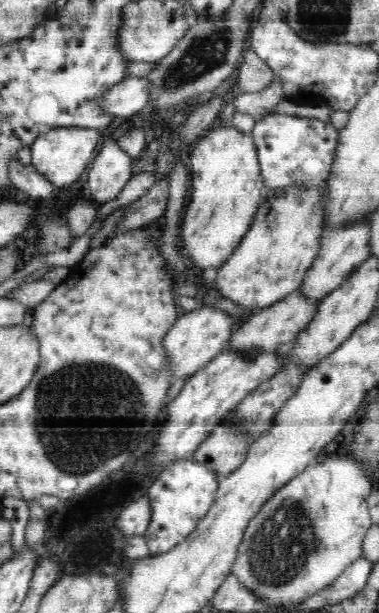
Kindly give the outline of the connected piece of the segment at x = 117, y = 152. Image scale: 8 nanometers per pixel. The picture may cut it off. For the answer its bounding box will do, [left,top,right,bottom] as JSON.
[87,139,133,202]

